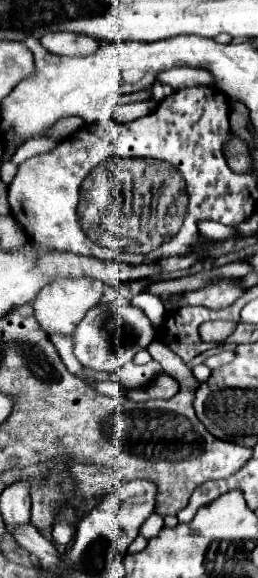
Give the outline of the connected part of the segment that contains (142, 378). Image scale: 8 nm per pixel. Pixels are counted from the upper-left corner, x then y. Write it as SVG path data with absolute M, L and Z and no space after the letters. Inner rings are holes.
M148 362L144 366L138 364L128 364L122 370L114 372L114 374L104 374L104 372L94 372L94 370L86 370L88 376L92 376L94 380L114 380L118 384L122 384L124 388L138 388L144 386L148 382L152 382L158 374L162 372L162 366L158 362Z

